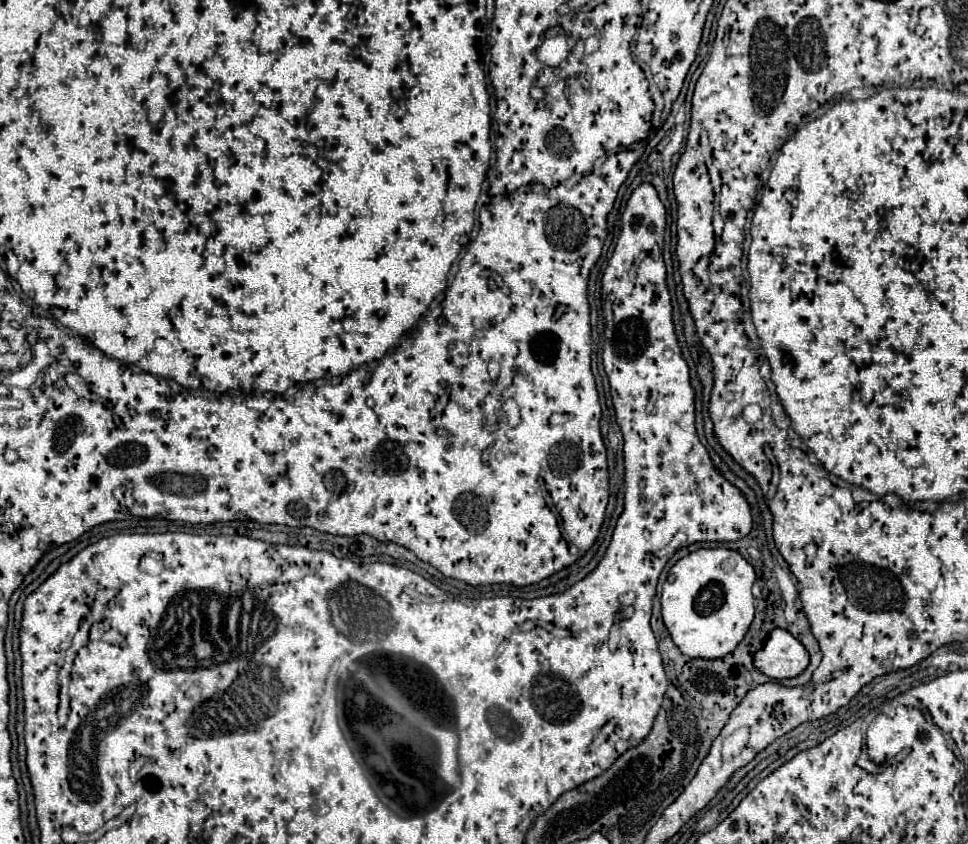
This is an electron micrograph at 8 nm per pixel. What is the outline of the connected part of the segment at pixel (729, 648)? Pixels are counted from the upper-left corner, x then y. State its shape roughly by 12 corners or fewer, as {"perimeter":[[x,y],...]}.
{"perimeter":[[731,549],[679,559],[663,623],[691,659],[719,659],[755,613],[751,563]]}

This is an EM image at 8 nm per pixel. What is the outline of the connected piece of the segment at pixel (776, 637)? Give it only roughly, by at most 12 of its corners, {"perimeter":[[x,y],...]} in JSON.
{"perimeter":[[773,629],[753,657],[771,679],[791,679],[809,665],[807,649]]}

